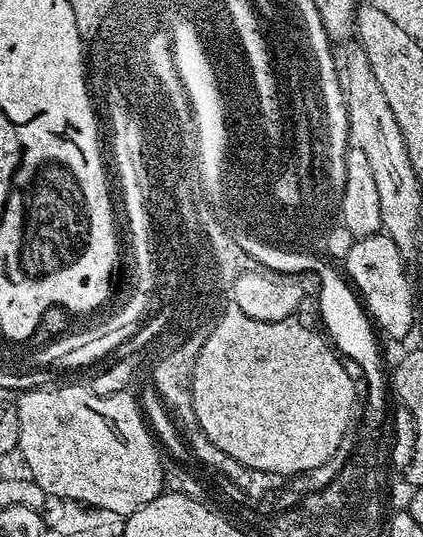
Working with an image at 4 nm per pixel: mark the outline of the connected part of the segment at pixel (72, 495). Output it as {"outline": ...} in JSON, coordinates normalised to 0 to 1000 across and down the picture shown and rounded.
{"outline":[[[118,717],[95,721],[90,726],[57,726],[40,743],[45,762],[45,782],[50,784],[50,806],[45,808],[43,845],[54,845],[54,855],[64,860],[71,890],[104,918],[104,924],[132,929],[180,929],[182,935],[208,944],[246,944],[267,955],[293,963],[310,959],[324,946],[343,942],[352,933],[362,933],[376,922],[388,920],[388,872],[390,855],[376,849],[376,832],[366,827],[366,818],[357,812],[357,803],[348,797],[348,788],[338,782],[338,765],[329,760],[324,745],[310,737],[307,726],[288,728],[274,736],[234,736],[217,728],[213,719],[196,721],[135,721]]]}

